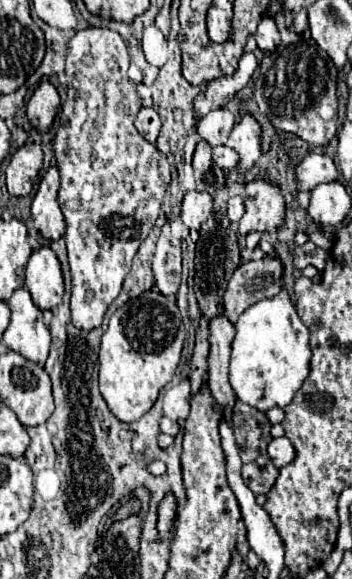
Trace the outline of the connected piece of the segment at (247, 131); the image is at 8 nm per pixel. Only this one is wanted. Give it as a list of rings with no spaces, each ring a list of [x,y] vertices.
[[[245,115],[241,123],[231,131],[227,147],[239,153],[239,165],[227,173],[227,183],[243,183],[243,171],[253,167],[257,157],[261,155],[261,127],[251,117]]]

